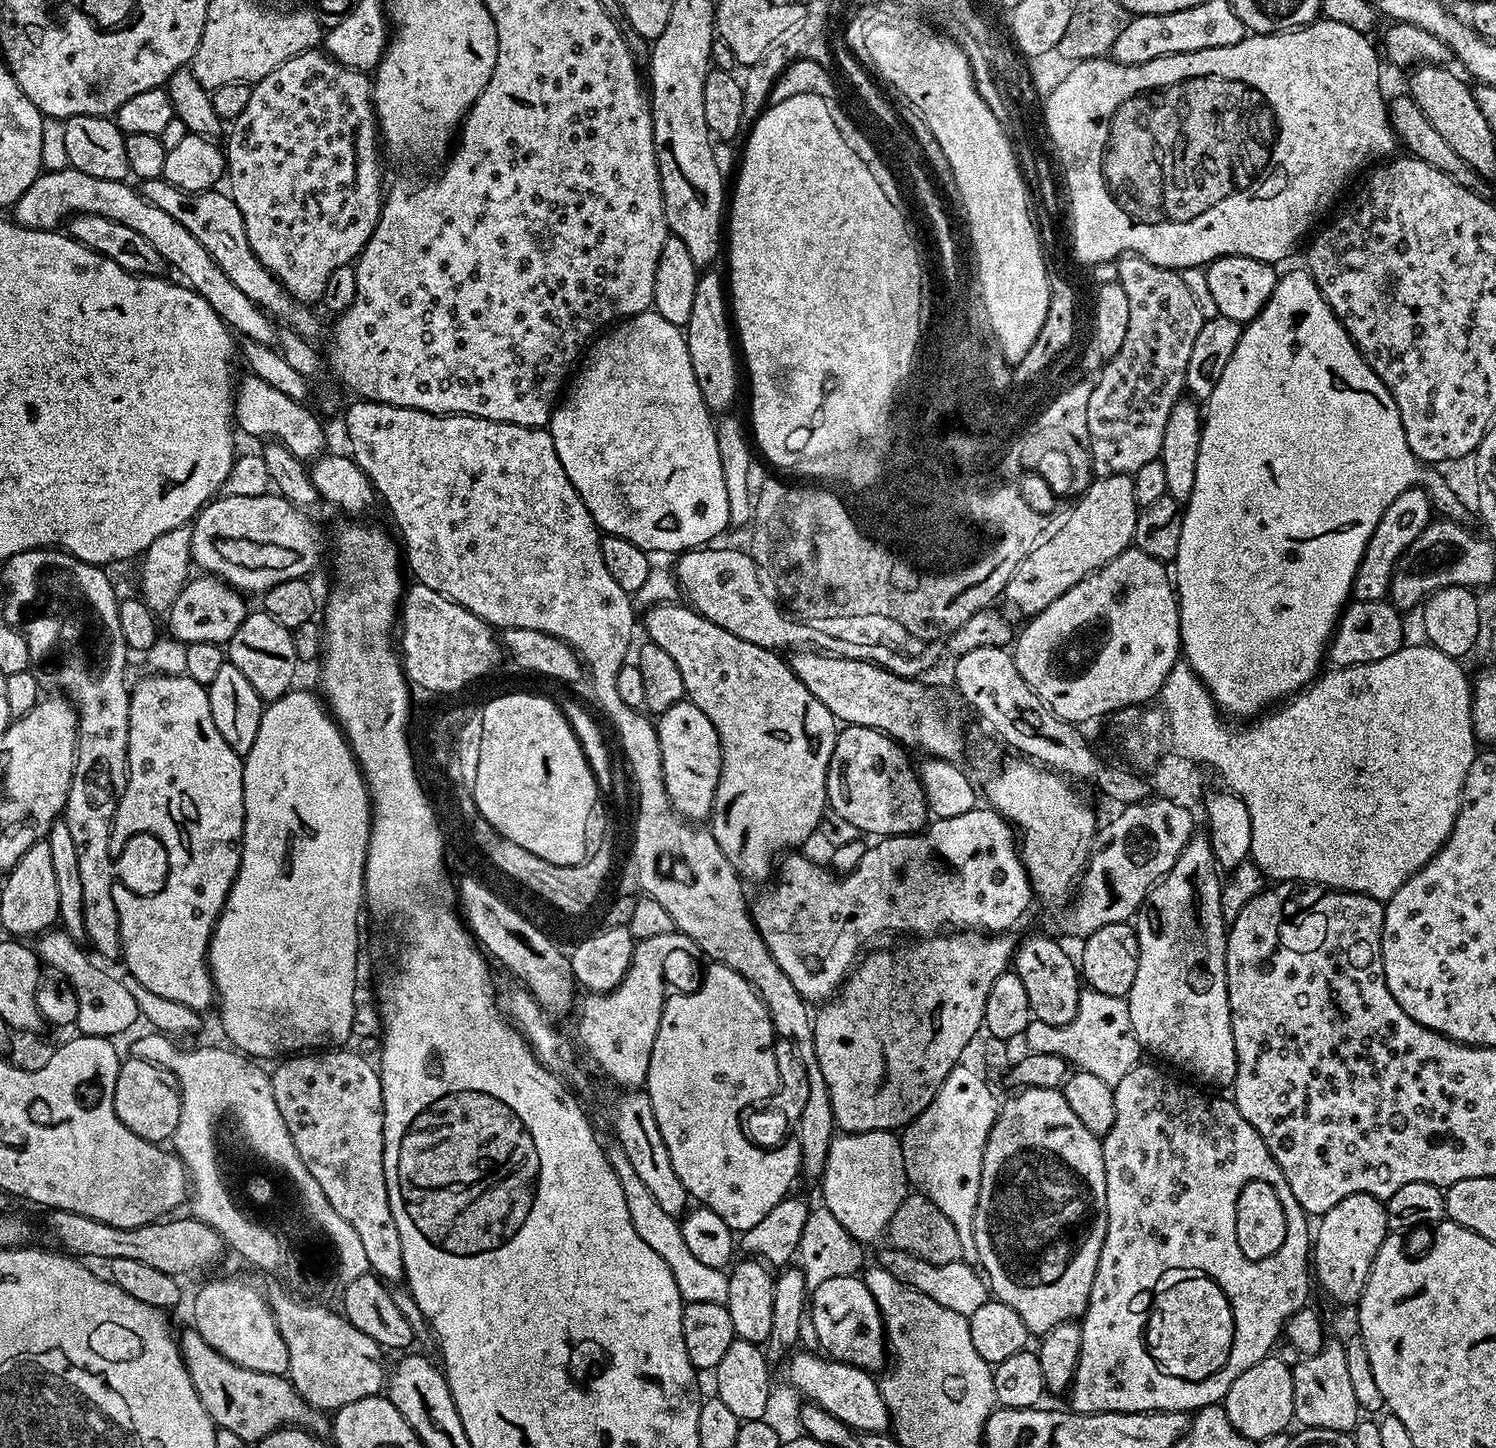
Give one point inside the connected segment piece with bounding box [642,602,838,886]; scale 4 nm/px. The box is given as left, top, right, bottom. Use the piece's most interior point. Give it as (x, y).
(776, 740)

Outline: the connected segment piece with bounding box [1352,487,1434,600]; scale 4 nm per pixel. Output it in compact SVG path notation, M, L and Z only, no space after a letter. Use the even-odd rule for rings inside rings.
M1407 488L1386 506L1386 514L1378 518L1378 526L1374 526L1374 534L1370 534L1370 542L1362 554L1362 562L1356 571L1352 583L1352 596L1358 600L1383 600L1388 596L1388 587L1392 581L1392 570L1409 546L1422 534L1422 530L1433 519L1434 511L1423 488Z

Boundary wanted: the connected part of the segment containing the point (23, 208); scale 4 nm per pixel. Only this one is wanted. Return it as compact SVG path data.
M71 166L53 172L41 171L40 175L36 177L36 181L26 190L26 194L22 194L22 198L16 200L14 220L24 228L39 228L41 230L59 229L65 221L77 214L101 216L102 218L110 218L110 222L122 222L122 226L130 226L130 230L142 234L142 238L146 238L146 242L150 242L150 246L154 246L154 250L158 250L158 254L162 254L165 265L171 271L173 268L174 271L180 272L179 279L192 291L198 293L208 303L210 310L214 310L214 314L218 314L221 322L227 324L233 333L245 332L243 335L249 340L272 344L278 336L277 327L273 327L271 324L273 321L261 311L255 302L246 298L246 294L242 294L242 290L238 290L238 286L234 286L234 282L230 282L230 278L226 278L226 270L222 270L222 266L206 250L206 246L202 246L202 242L198 242L198 238L194 238L194 234L190 234L190 230L186 230L186 226L182 226L182 222L178 222L178 218L170 218L170 214L166 214L166 210L158 210L158 206L154 206L154 202L150 202L144 197L143 191L136 189L135 192L130 185L131 183L123 180L94 178L94 174L82 174L82 170Z

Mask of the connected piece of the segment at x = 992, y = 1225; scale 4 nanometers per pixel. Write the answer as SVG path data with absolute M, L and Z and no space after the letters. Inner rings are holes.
M1021 1088L1008 1101L1003 1101L1002 1107L999 1109L999 1116L990 1130L988 1141L986 1142L985 1152L982 1154L981 1182L979 1184L979 1194L976 1213L974 1214L974 1253L975 1259L980 1259L979 1267L982 1269L983 1275L986 1277L991 1295L995 1299L1001 1300L1006 1306L1010 1306L1010 1310L1014 1310L1018 1314L1018 1318L1022 1318L1022 1322L1026 1322L1029 1333L1033 1337L1039 1338L1047 1334L1050 1330L1054 1330L1054 1326L1058 1326L1067 1320L1079 1321L1083 1317L1084 1311L1088 1308L1088 1299L1090 1298L1090 1286L1094 1286L1094 1274L1098 1270L1098 1258L1102 1254L1102 1242L1106 1238L1106 1222L1108 1215L1106 1214L1106 1166L1104 1165L1104 1155L1102 1154L1101 1137L1090 1134L1090 1130L1086 1130L1086 1126L1082 1126L1082 1121L1078 1119L1078 1114L1074 1114L1074 1110L1070 1110L1070 1102L1066 1102L1063 1091L1059 1088Z

